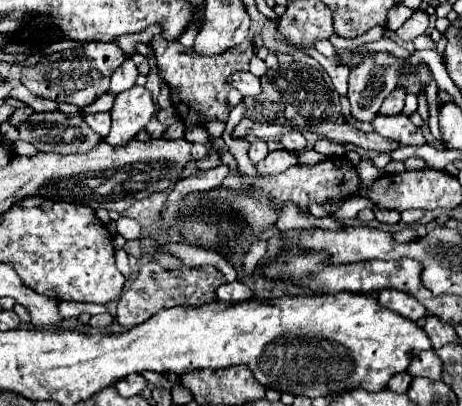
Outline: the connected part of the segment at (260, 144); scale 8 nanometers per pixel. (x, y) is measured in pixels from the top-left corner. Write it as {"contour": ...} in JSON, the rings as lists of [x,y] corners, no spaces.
{"contour":[[[255,140],[255,142],[251,144],[251,148],[249,148],[249,158],[257,164],[257,162],[261,162],[265,156],[267,156],[267,144],[265,144],[263,140]]]}

